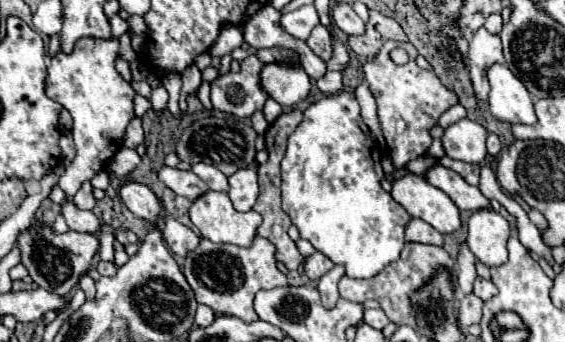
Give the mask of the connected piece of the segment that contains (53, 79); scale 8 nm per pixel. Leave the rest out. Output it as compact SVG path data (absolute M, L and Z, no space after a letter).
M85 38L77 40L69 56L65 56L65 52L61 50L55 56L49 56L45 94L67 108L73 116L71 132L75 138L77 156L59 178L59 188L67 196L75 196L75 192L85 182L89 182L101 168L109 164L113 154L123 146L125 128L135 116L133 98L137 92L133 90L131 82L123 80L123 76L115 68L115 62L121 58L119 48L119 38Z

